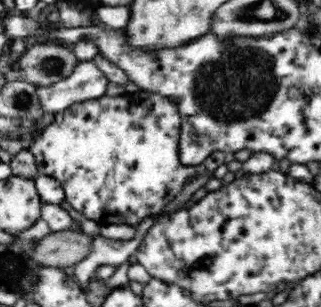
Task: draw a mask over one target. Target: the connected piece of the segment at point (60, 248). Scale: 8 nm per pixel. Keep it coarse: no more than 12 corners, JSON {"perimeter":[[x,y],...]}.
{"perimeter":[[78,228],[53,232],[31,257],[64,269],[90,256],[93,238]]}

